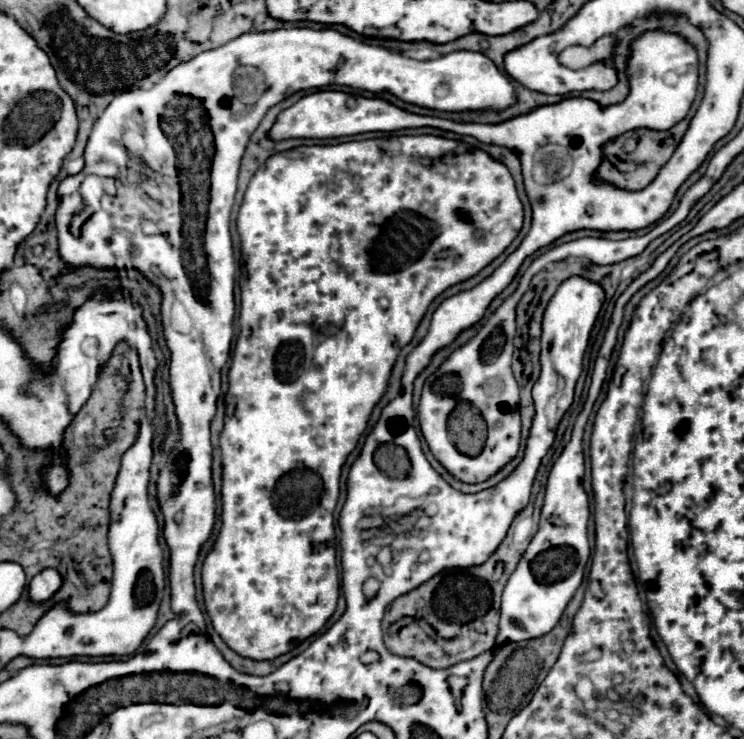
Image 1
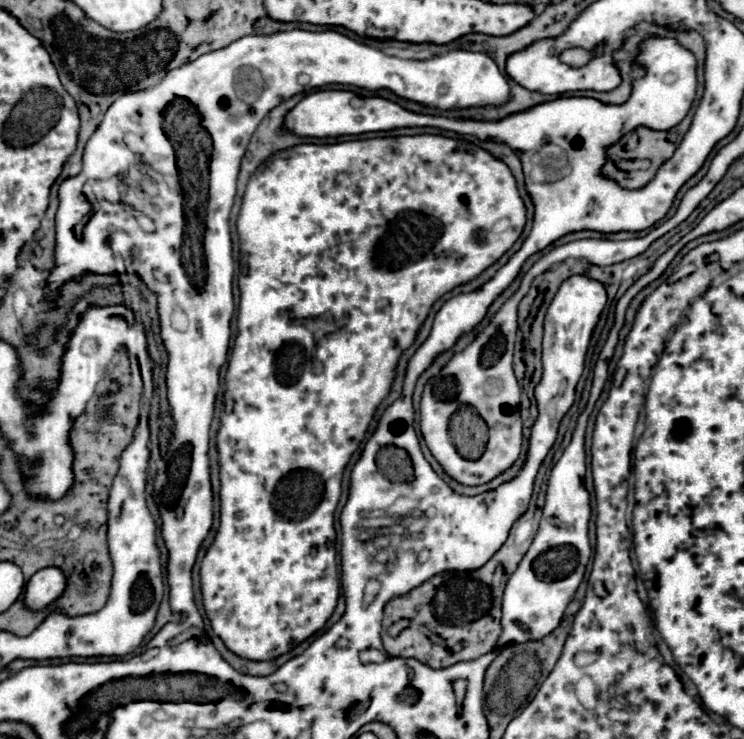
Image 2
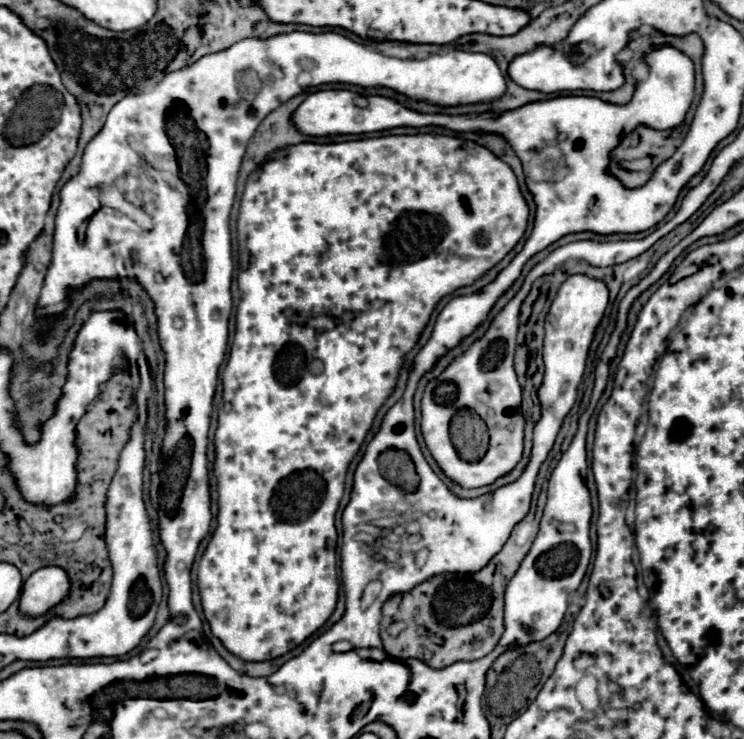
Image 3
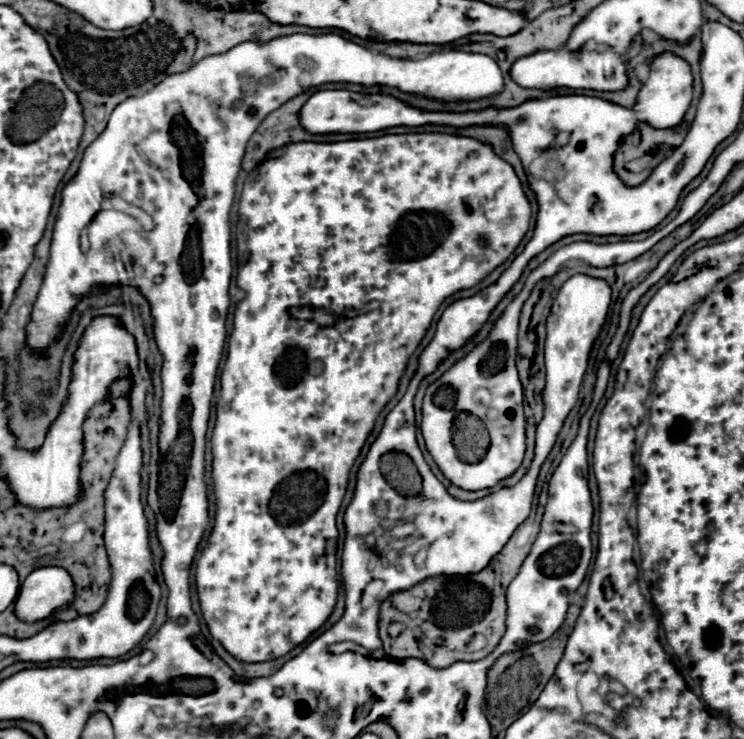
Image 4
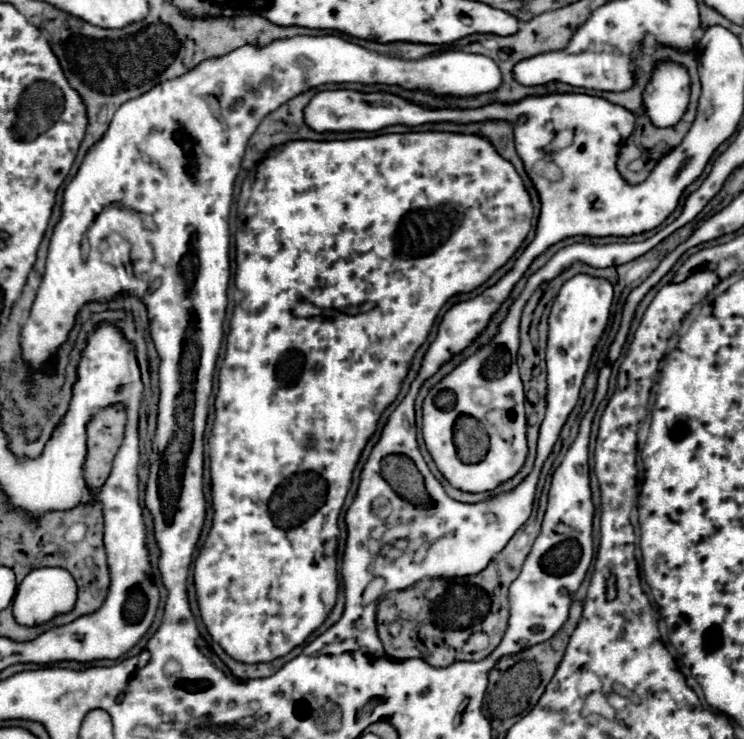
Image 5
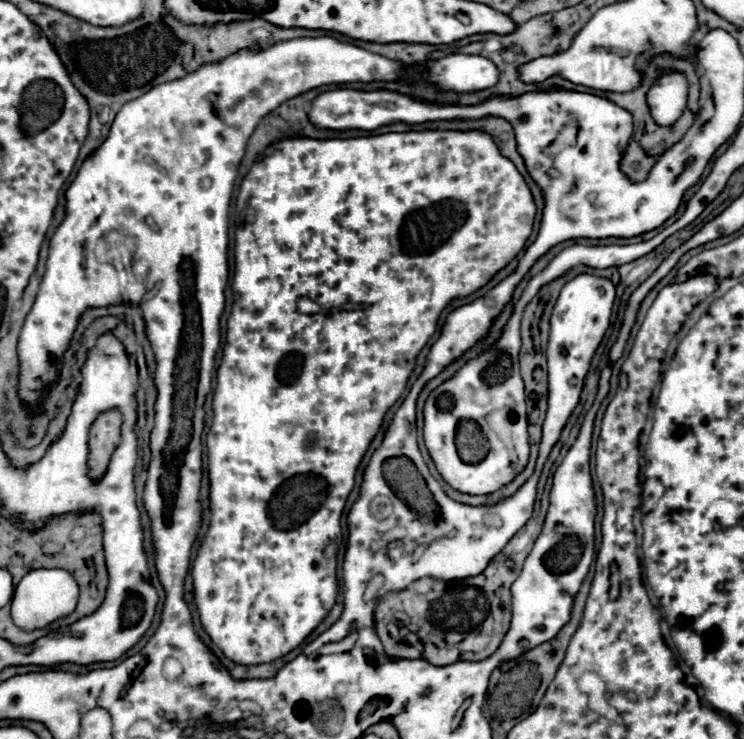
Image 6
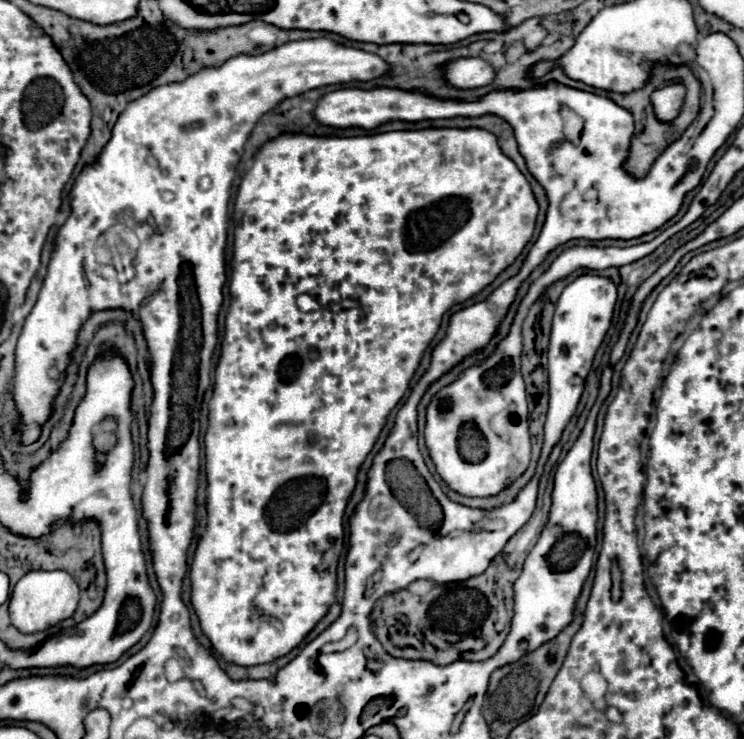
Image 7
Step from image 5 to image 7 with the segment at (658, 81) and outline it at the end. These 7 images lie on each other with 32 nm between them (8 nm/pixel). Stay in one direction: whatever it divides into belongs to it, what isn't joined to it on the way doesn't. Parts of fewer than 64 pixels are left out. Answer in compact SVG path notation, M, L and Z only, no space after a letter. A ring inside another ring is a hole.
M680 80L654 90L650 94L650 100L654 106L656 118L664 122L672 122L680 114L680 108L684 106L684 92L686 88Z

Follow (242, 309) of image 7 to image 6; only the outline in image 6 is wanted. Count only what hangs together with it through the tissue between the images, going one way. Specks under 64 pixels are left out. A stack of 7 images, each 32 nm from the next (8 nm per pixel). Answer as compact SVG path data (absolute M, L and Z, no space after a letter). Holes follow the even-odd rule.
M422 130L402 134L392 132L348 140L338 138L280 140L264 150L262 158L254 162L252 170L242 180L240 194L236 200L236 212L238 212L236 222L238 230L234 246L236 268L232 288L234 292L240 294L240 300L234 302L232 314L228 318L226 346L218 368L218 386L212 402L214 418L206 438L212 518L208 534L202 546L198 548L198 556L192 564L192 580L200 620L212 642L230 660L238 664L262 664L282 658L290 650L300 646L304 638L332 610L338 594L336 558L328 558L326 548L342 534L338 516L342 514L346 498L354 486L354 474L364 452L368 450L372 438L380 430L386 410L400 398L406 380L414 368L418 352L436 330L440 312L450 304L450 300L468 296L482 288L498 270L502 270L524 248L528 236L532 234L536 206L524 178L508 158L500 156L492 136L476 130L474 132ZM300 292L302 296L308 297L300 297ZM296 302L297 310L303 314L296 312ZM346 302L355 304L349 309L356 310L354 312L336 310L332 316L328 314L330 308L340 308ZM317 306L324 308L322 314L315 314Z

